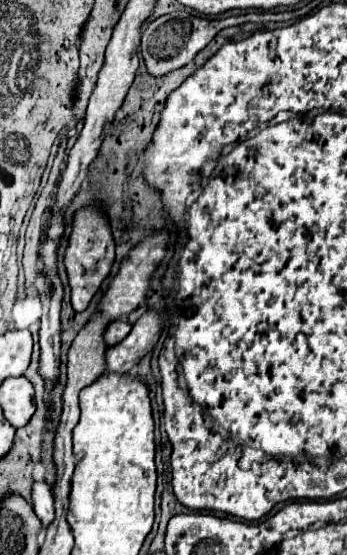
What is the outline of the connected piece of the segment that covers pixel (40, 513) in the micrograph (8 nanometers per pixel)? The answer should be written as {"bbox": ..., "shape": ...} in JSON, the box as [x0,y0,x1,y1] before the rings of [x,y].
{"bbox":[32,482,54,530],"shape":[[[34,482],[32,486],[32,502],[34,502],[34,512],[42,522],[42,528],[46,530],[50,522],[54,520],[54,498],[50,492],[50,486],[42,482]]]}

